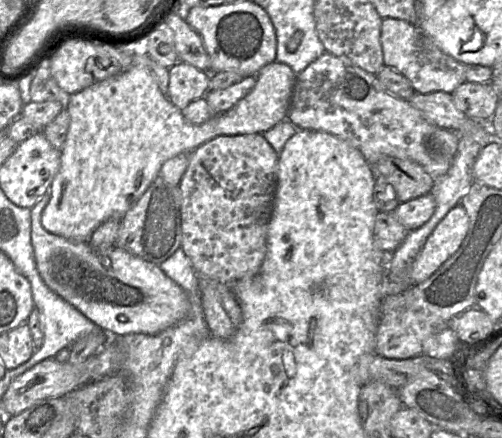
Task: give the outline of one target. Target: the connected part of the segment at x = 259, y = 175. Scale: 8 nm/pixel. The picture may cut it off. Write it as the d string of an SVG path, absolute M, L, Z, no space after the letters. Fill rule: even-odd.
M263 134L246 135L221 135L217 136L190 153L188 167L181 179L179 189L182 195L181 221L182 221L182 244L185 255L189 258L193 268L200 277L206 277L221 283L233 283L238 280L249 278L256 274L261 267L267 253L267 232L273 209L274 199L278 184L278 157L270 143Z

